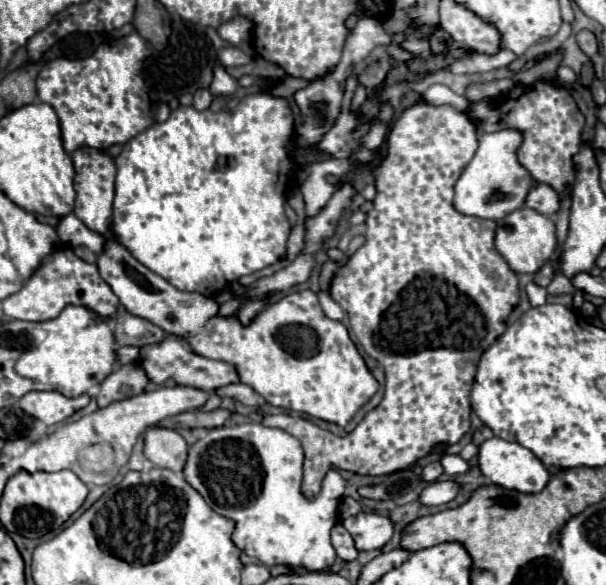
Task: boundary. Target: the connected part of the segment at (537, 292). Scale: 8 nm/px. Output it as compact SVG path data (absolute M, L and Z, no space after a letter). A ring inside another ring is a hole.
M527 283L525 293L527 293L529 303L531 303L533 307L539 307L539 305L543 305L543 303L547 301L547 289L543 289L543 287L535 285L535 283Z

